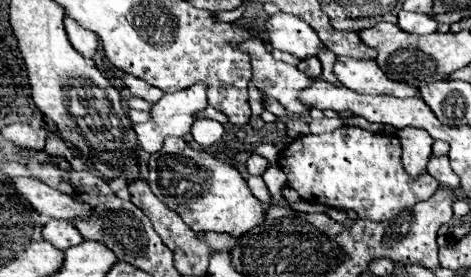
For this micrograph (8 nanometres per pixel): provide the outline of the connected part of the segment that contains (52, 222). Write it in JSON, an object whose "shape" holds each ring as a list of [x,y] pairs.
{"shape":[[[55,218],[45,220],[43,238],[49,240],[59,250],[67,250],[67,248],[83,242],[83,236],[77,232],[77,228],[73,224],[69,224],[65,220],[55,220]]]}

